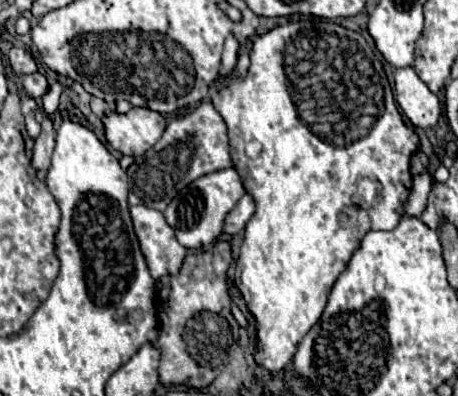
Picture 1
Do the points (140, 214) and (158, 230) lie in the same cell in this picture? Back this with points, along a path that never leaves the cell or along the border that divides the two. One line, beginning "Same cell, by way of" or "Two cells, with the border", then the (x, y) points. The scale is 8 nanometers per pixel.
Same cell, by way of (151, 219)

